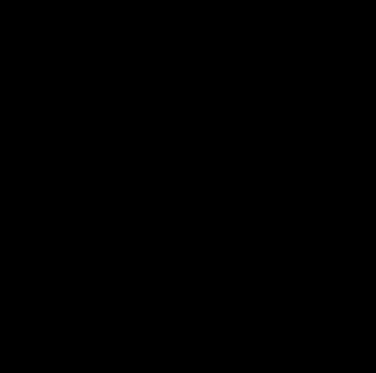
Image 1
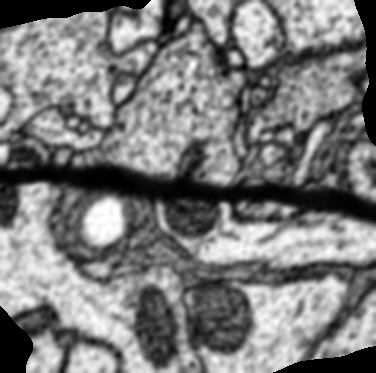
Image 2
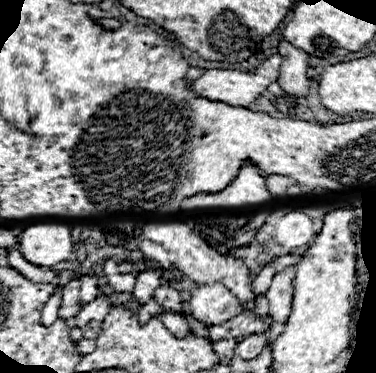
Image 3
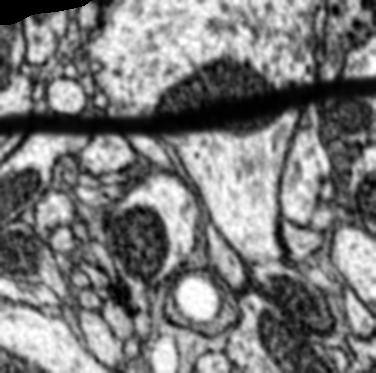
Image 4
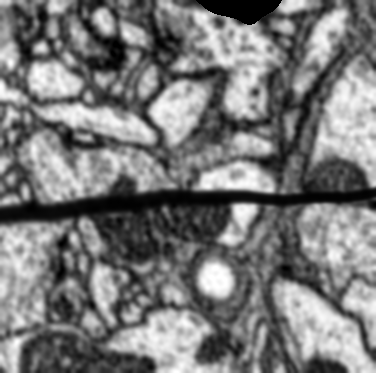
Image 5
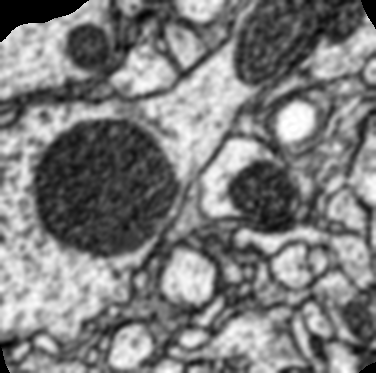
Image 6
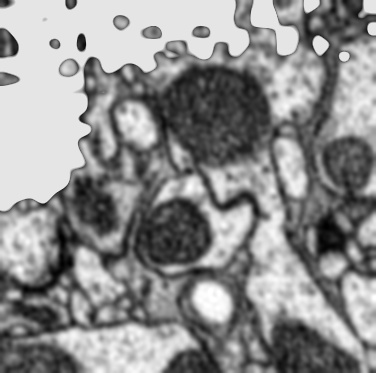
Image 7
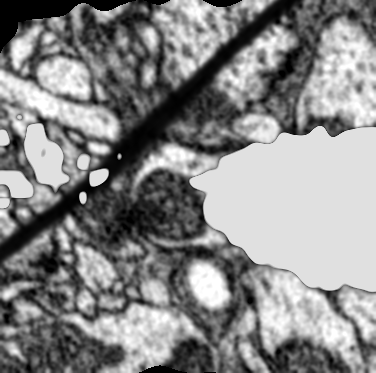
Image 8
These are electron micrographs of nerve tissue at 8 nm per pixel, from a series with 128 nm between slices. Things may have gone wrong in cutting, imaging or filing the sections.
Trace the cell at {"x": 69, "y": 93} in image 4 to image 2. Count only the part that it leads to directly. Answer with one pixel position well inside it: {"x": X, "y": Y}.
{"x": 255, "y": 30}

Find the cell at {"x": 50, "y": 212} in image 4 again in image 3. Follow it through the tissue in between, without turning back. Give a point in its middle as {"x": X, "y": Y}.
{"x": 209, "y": 306}

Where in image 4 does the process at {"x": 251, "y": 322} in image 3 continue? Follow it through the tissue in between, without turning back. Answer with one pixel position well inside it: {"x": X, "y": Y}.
{"x": 63, "y": 241}

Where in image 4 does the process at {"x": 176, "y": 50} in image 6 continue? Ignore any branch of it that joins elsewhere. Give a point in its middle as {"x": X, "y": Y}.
{"x": 300, "y": 244}

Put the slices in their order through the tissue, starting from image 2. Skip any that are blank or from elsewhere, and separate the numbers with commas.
2, 5, 8, 7, 3, 6, 4

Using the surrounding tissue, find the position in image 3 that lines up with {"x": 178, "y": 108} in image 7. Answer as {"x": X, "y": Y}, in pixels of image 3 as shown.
{"x": 116, "y": 195}

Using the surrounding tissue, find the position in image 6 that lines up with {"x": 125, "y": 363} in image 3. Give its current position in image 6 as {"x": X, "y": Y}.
{"x": 282, "y": 368}

